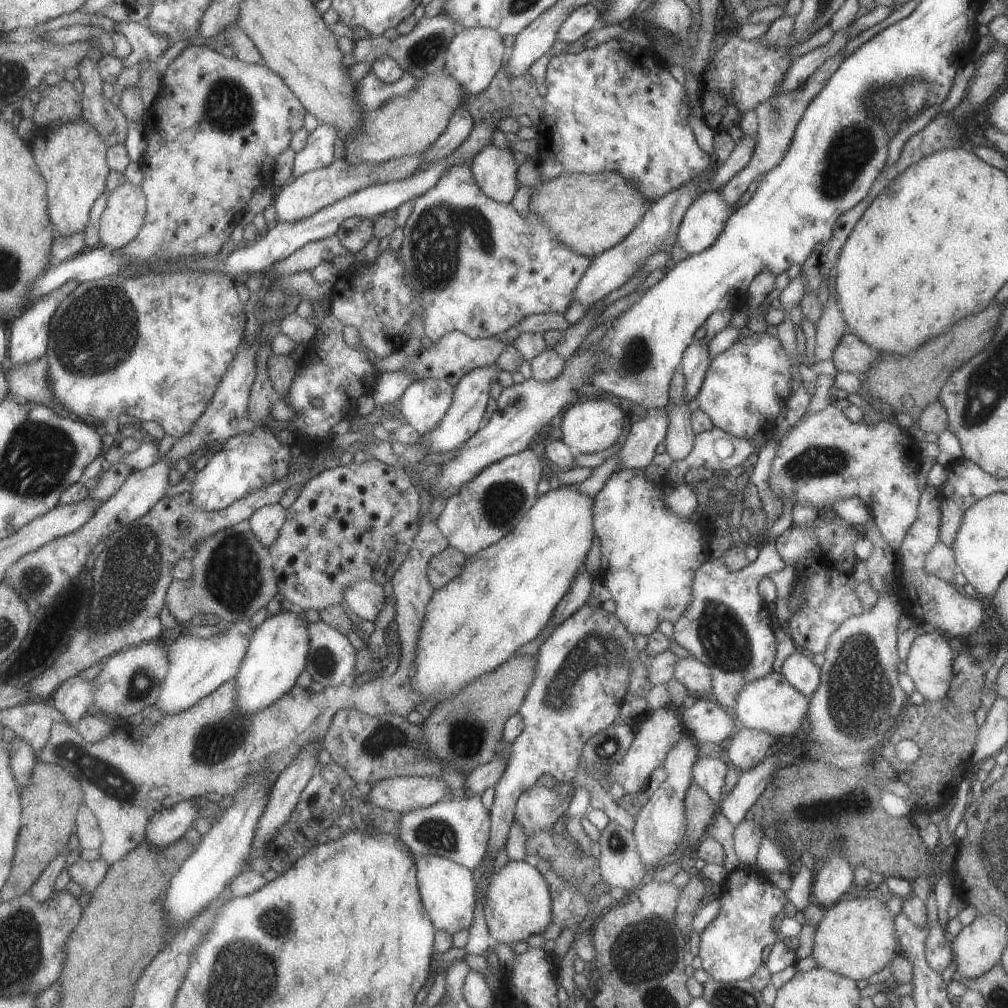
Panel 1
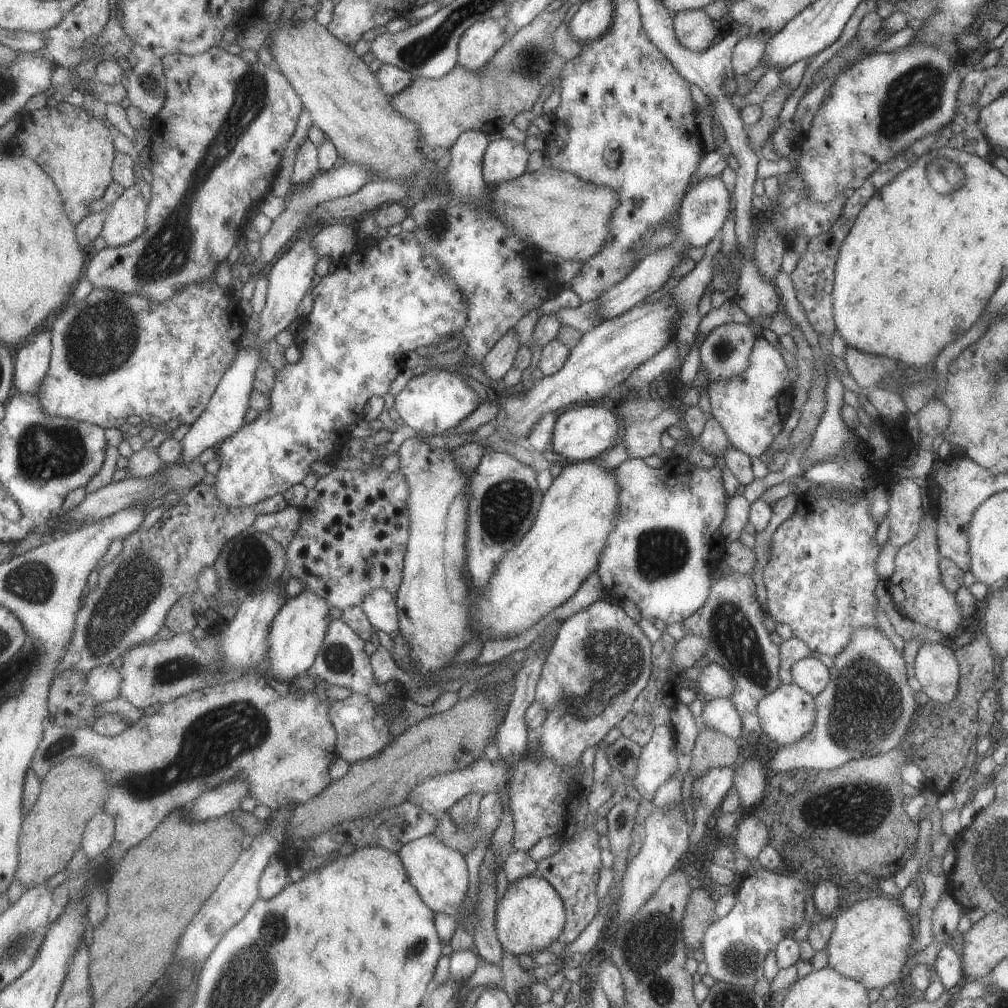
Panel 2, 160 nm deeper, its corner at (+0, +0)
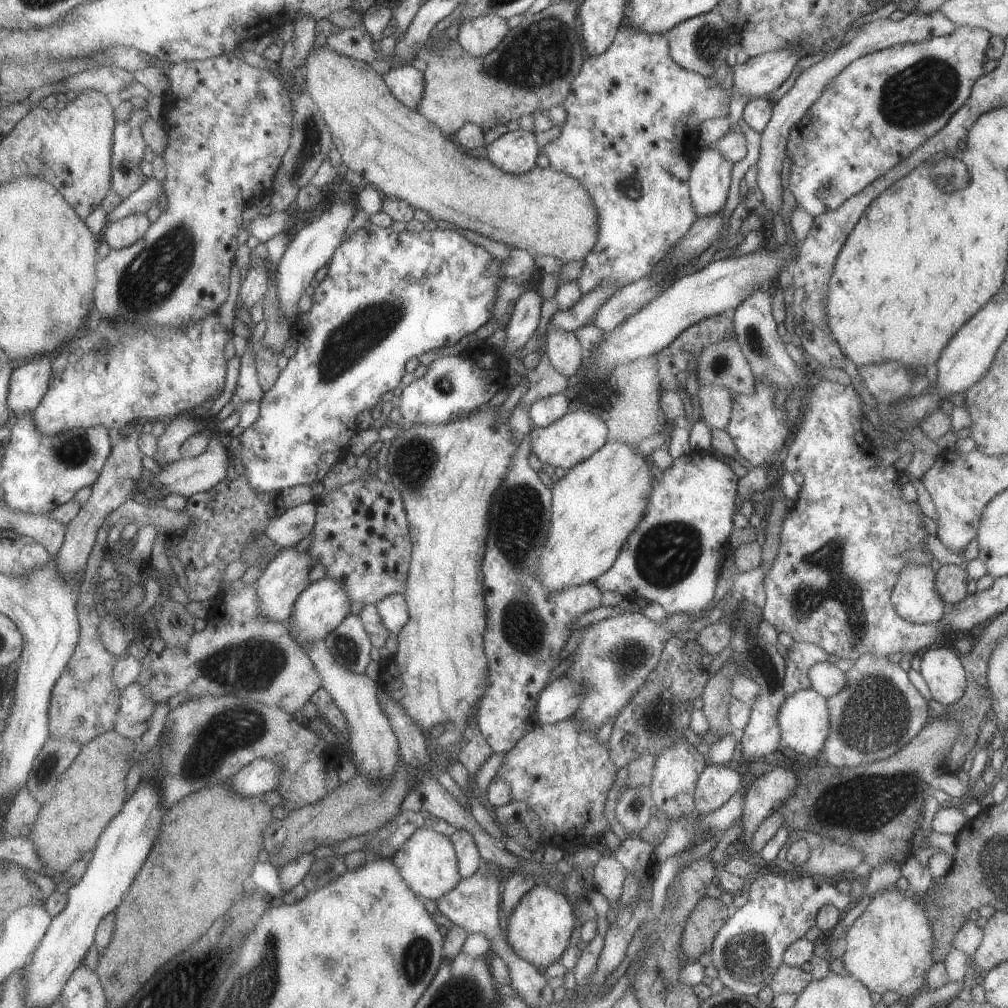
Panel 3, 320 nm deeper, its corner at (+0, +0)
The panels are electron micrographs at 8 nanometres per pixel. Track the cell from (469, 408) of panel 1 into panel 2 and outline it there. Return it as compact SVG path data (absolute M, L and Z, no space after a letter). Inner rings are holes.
M509 329L483 357L481 365L484 374L491 379L492 384L501 381L505 372L514 366L514 358L520 346L514 330Z

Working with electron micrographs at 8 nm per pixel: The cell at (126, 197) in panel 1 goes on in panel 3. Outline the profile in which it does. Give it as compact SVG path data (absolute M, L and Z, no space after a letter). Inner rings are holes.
M137 213L106 224L101 236L112 249L124 249L140 241L152 225L146 213Z

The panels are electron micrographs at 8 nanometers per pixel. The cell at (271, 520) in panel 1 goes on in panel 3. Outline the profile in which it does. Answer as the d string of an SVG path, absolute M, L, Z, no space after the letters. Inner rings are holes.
M313 500L286 508L278 517L272 518L263 534L280 547L296 545L299 540L312 532L316 519L316 506Z

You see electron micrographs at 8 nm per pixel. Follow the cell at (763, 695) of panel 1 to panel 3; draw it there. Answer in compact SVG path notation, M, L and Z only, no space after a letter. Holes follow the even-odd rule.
M812 688L795 691L786 696L777 713L780 740L783 749L807 756L812 762L819 762L821 749L828 737L830 727L826 698Z

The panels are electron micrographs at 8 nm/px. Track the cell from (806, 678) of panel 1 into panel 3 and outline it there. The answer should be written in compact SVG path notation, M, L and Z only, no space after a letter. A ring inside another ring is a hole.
M833 662L813 663L808 670L811 688L826 699L839 694L844 689L846 678L844 672L835 667Z

